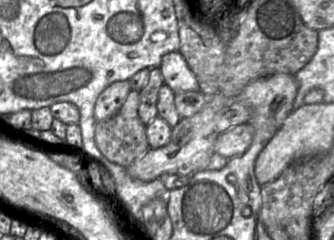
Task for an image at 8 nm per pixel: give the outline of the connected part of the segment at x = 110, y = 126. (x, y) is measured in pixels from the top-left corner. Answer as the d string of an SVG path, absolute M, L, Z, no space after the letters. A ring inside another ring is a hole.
M131 90L118 112L95 125L95 144L111 162L128 167L149 148L146 125L138 116L140 95Z

